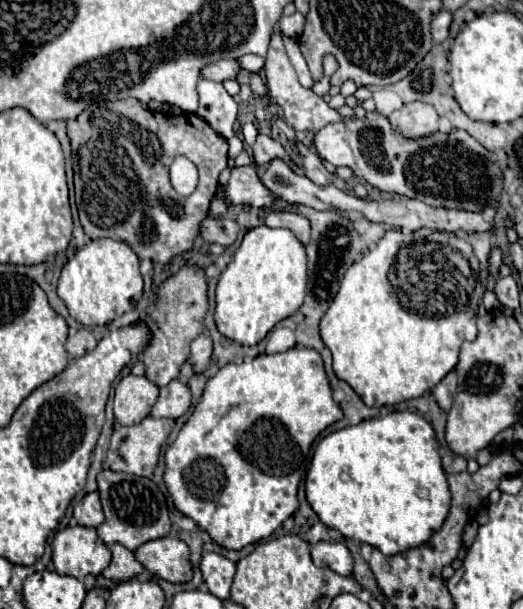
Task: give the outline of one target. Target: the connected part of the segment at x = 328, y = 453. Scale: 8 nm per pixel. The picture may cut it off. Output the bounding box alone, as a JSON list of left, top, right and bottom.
[306,410,452,556]

